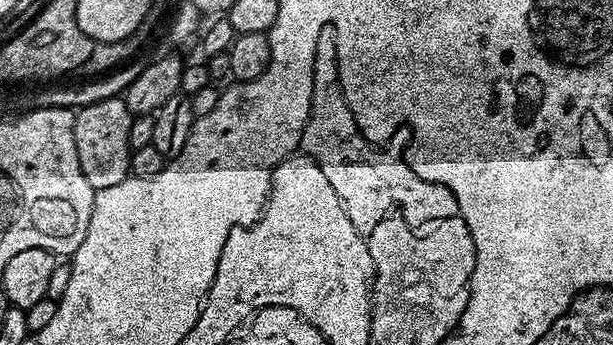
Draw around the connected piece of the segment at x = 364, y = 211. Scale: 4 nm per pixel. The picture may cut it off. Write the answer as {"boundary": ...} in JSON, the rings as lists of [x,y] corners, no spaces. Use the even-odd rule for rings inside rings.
{"boundary":[[[334,25],[321,27],[313,59],[313,95],[309,119],[303,128],[301,149],[325,171],[325,179],[333,187],[349,223],[366,239],[383,217],[398,210],[408,222],[427,221],[459,216],[454,188],[442,185],[439,179],[426,181],[416,175],[398,156],[390,157],[382,148],[370,145],[361,135],[347,106],[343,86],[339,83],[339,60]]]}

